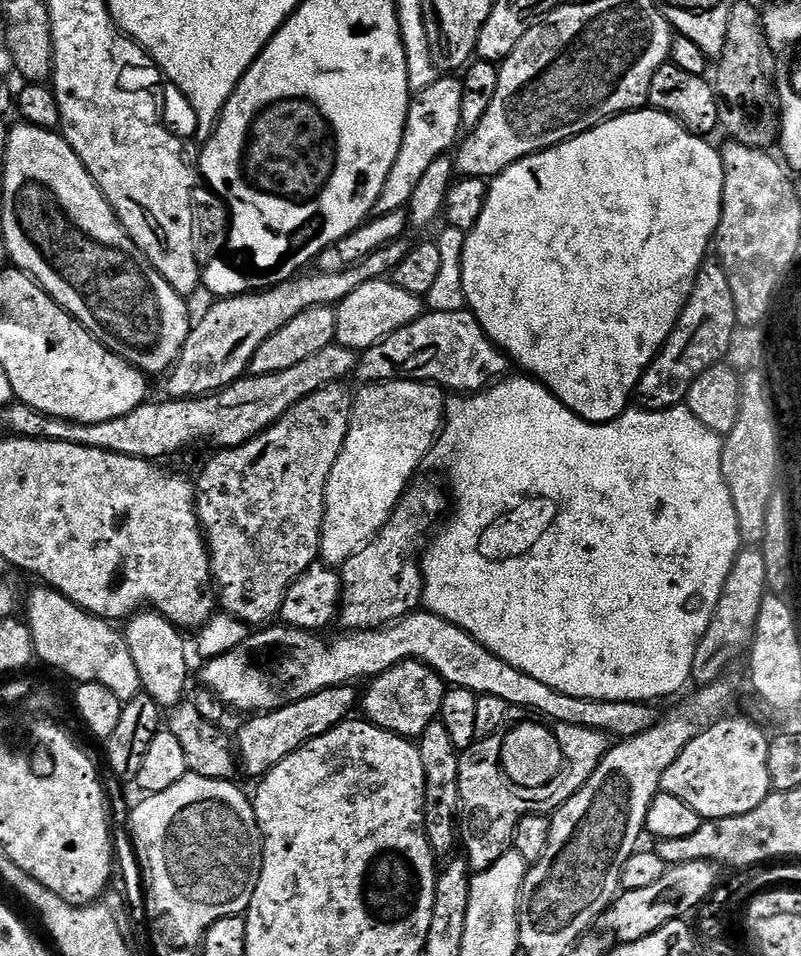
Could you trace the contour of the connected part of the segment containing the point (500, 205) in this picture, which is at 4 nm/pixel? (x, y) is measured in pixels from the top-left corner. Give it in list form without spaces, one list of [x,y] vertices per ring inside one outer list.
[[[637,110],[634,112],[621,112],[620,115],[604,121],[597,128],[589,128],[580,136],[567,140],[565,144],[557,144],[555,148],[547,148],[544,152],[536,152],[533,156],[525,156],[516,164],[512,164],[501,172],[499,176],[491,181],[488,197],[486,198],[486,210],[482,210],[482,218],[478,218],[478,226],[474,226],[472,231],[467,233],[464,254],[461,258],[462,286],[465,290],[465,302],[467,311],[473,312],[478,318],[485,334],[492,339],[493,344],[500,349],[501,353],[507,355],[513,365],[521,364],[523,371],[529,377],[535,378],[540,383],[550,389],[575,416],[581,416],[583,420],[589,420],[592,424],[609,424],[612,420],[617,420],[619,416],[629,407],[628,399],[633,399],[634,393],[640,387],[642,374],[652,365],[652,359],[659,354],[660,348],[670,338],[686,302],[696,285],[696,277],[700,275],[700,268],[710,252],[710,245],[716,235],[716,227],[720,224],[720,211],[722,210],[722,186],[724,185],[724,163],[717,149],[712,149],[708,145],[709,141],[705,137],[698,136],[694,132],[688,131],[679,120],[673,116],[667,116],[665,112],[655,110]]]

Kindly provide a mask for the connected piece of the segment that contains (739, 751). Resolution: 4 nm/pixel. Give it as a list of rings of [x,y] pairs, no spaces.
[[[721,718],[708,728],[700,731],[695,738],[678,754],[678,758],[662,774],[660,791],[674,794],[674,798],[682,798],[690,810],[700,815],[701,821],[717,820],[718,818],[734,818],[738,814],[750,814],[754,806],[762,806],[762,802],[772,791],[770,770],[766,766],[769,733],[764,733],[756,724],[748,720],[728,720]]]

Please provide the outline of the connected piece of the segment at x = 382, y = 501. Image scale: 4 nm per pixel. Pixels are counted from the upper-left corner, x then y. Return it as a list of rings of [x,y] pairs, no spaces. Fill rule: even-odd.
[[[386,380],[361,389],[354,396],[346,442],[326,482],[319,559],[329,566],[343,566],[391,521],[404,489],[417,475],[416,467],[427,461],[444,423],[446,396],[438,384]]]

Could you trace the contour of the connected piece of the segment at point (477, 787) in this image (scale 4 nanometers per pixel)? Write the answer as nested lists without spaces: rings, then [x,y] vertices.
[[[597,732],[588,744],[588,752],[584,748],[571,749],[566,763],[562,764],[564,790],[560,792],[518,792],[508,790],[499,783],[497,769],[497,742],[490,736],[479,739],[469,749],[461,753],[459,762],[459,815],[458,836],[466,850],[465,859],[473,873],[484,872],[509,849],[515,839],[517,822],[524,816],[551,815],[561,808],[568,799],[578,791],[594,774],[601,756],[608,753],[610,737],[607,732]]]

